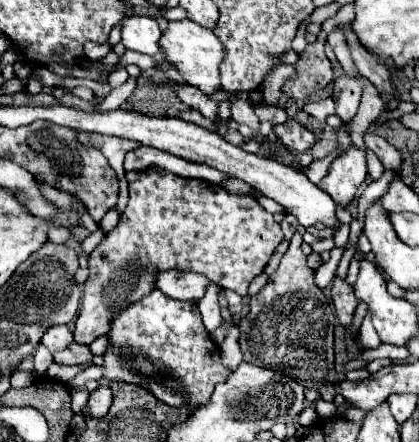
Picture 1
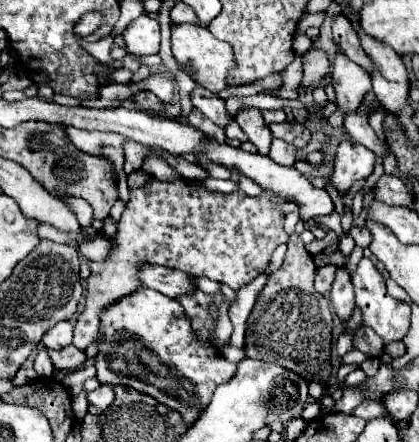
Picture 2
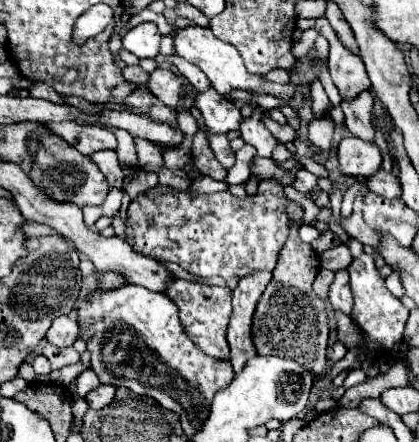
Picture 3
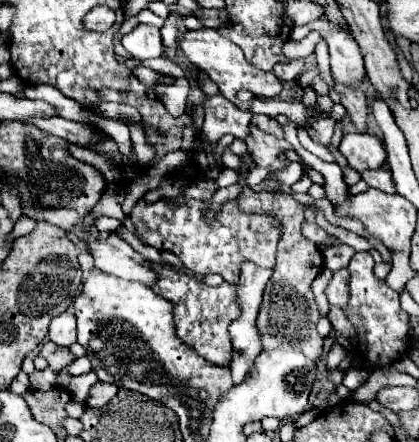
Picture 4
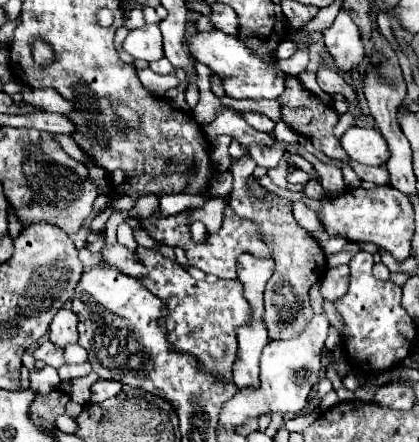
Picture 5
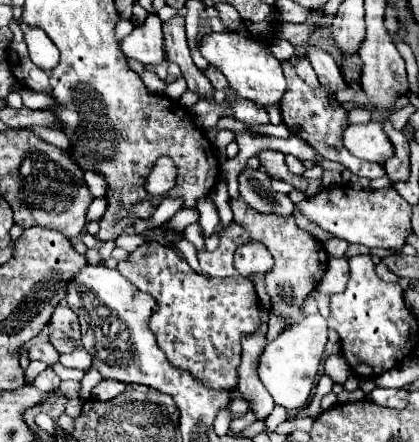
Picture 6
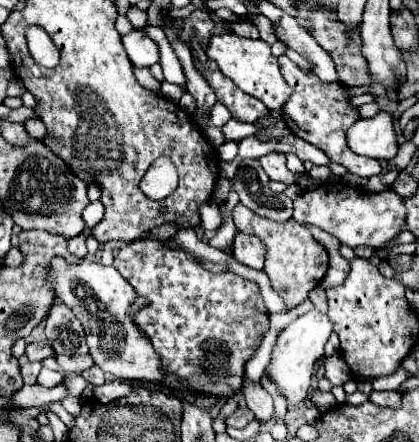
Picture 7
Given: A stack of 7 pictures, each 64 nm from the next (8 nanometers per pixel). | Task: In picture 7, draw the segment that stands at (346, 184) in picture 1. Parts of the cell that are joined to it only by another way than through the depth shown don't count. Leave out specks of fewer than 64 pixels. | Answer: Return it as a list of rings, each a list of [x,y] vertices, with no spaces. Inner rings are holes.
[[[386,112],[368,120],[356,120],[356,124],[346,132],[346,142],[352,152],[374,160],[392,160],[398,152],[392,116]]]

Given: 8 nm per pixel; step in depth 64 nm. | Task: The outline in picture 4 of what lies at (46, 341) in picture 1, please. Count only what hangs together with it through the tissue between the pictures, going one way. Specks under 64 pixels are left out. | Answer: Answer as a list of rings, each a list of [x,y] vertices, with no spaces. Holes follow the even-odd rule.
[[[64,312],[50,322],[50,340],[58,346],[72,346],[76,342],[76,318],[72,312]]]

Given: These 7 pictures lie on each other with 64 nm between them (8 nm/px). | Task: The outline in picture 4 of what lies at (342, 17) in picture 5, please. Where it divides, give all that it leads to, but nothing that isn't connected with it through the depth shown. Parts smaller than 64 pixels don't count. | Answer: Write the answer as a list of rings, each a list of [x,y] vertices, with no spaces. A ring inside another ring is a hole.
[[[317,19],[304,26],[294,26],[290,39],[302,40],[313,30],[320,32],[320,36],[330,46],[332,78],[348,88],[358,88],[364,82],[366,70],[364,70],[364,60],[360,56],[360,48],[356,48],[356,40],[352,40],[352,34],[330,21]]]

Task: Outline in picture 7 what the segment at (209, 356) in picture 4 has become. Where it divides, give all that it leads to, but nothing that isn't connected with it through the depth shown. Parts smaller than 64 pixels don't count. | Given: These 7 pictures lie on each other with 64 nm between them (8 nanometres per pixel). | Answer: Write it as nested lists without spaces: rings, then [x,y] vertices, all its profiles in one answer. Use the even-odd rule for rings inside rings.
[[[150,238],[122,248],[114,266],[138,294],[150,300],[150,306],[138,312],[136,324],[160,352],[164,370],[184,376],[192,388],[206,394],[240,392],[244,364],[254,356],[268,330],[268,312],[258,286],[234,272],[212,274],[190,254]]]

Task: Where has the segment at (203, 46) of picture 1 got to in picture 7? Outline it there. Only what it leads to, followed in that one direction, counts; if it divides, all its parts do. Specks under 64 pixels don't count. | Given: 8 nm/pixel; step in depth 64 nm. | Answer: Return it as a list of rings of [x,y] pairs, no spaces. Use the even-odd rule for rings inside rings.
[[[230,32],[214,34],[208,40],[206,56],[210,60],[214,60],[218,64],[218,68],[222,70],[222,74],[226,78],[230,78],[242,92],[258,98],[270,110],[280,110],[284,106],[284,102],[288,100],[288,96],[292,94],[292,88],[282,78],[280,66],[278,66],[276,58],[272,56],[270,46],[264,40],[248,40],[248,38],[230,34]]]

